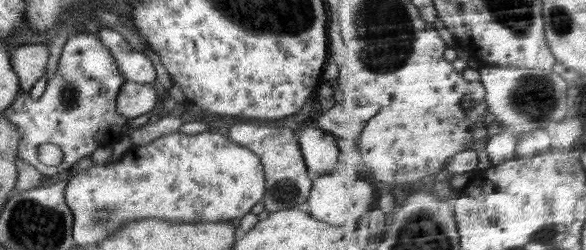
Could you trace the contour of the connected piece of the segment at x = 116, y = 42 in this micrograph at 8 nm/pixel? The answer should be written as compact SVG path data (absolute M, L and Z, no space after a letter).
M102 29L97 36L114 56L118 71L125 81L150 84L156 81L156 70L150 58L135 51L120 33L112 29Z

